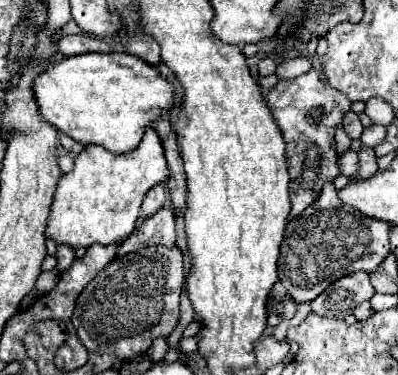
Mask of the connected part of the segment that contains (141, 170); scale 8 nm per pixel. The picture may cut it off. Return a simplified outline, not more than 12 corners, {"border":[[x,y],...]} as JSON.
{"border":[[160,137],[86,145],[58,183],[46,237],[88,249],[136,227],[168,175]]}

